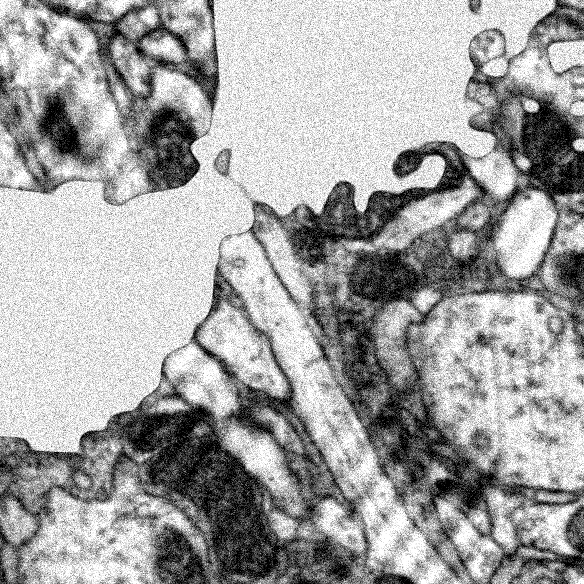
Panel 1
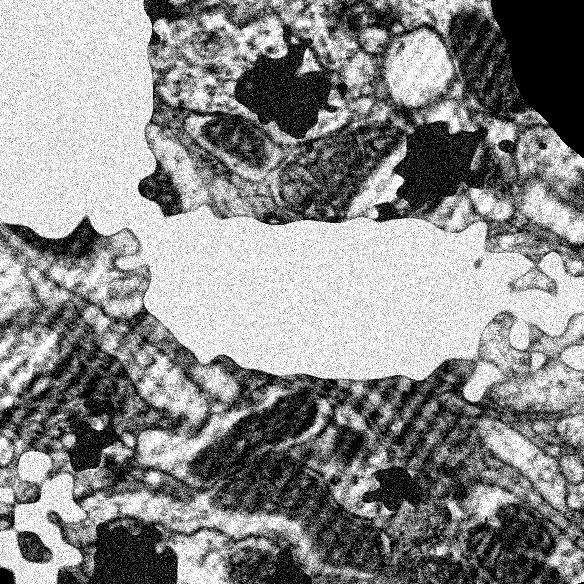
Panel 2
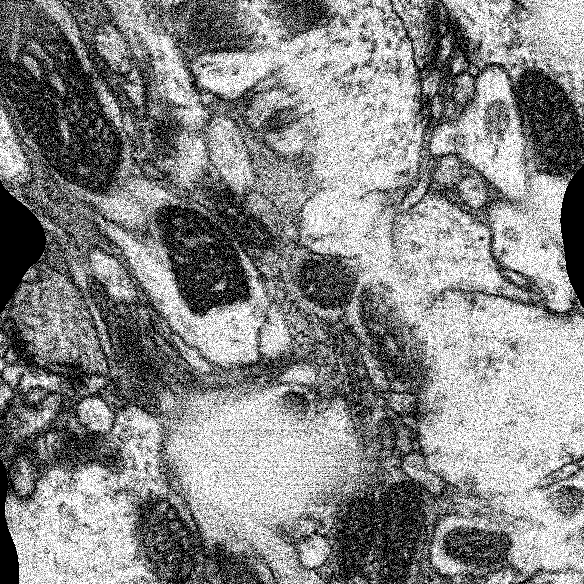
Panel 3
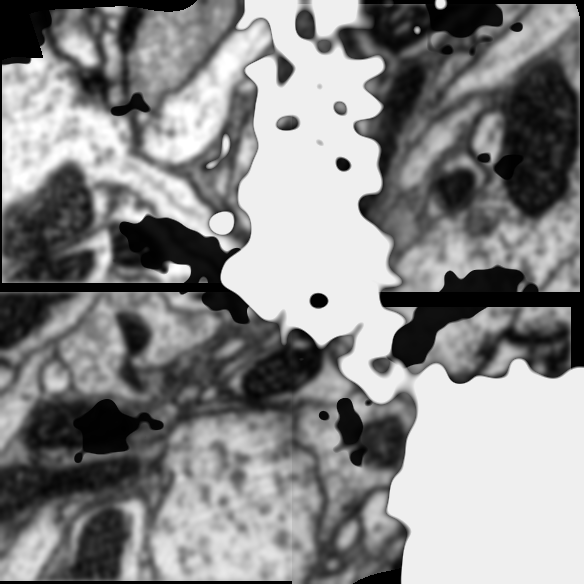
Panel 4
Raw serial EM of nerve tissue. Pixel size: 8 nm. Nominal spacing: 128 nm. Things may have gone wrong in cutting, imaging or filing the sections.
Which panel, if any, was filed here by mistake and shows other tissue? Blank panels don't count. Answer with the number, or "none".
none

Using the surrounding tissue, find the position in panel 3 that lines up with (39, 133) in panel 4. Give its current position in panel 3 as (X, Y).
(70, 513)

